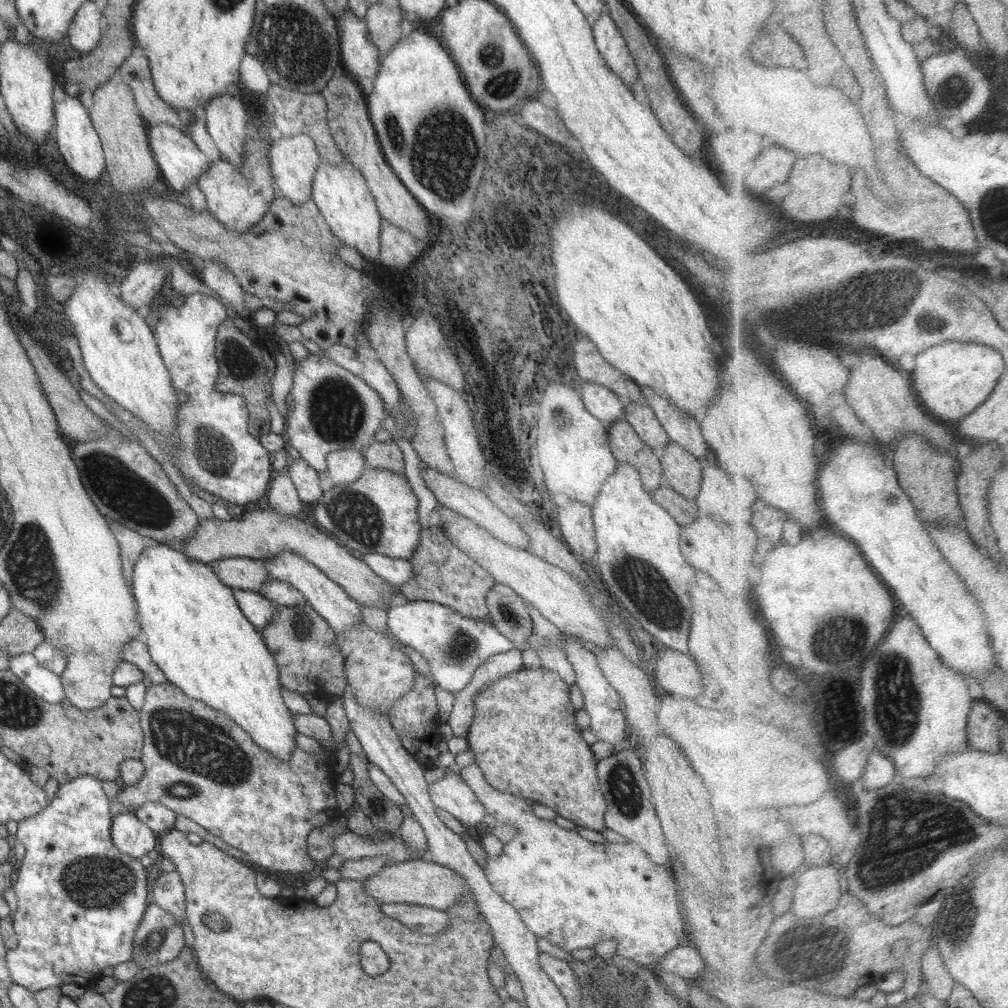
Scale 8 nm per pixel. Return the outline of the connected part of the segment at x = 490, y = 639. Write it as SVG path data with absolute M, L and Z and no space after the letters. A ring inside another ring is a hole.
M423 600L409 601L386 611L386 624L390 632L407 648L420 652L430 666L430 675L435 684L454 695L470 682L472 674L482 662L494 654L514 649L514 642L506 638L488 619L466 618L442 604Z

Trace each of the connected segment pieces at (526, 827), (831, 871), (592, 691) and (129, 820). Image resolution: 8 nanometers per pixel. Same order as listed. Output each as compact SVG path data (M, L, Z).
M476 764L463 768L460 771L460 776L468 783L470 790L479 798L486 813L494 816L496 821L504 822L504 824L514 824L516 826L513 838L510 839L508 844L504 844L503 854L500 857L489 856L487 864L482 868L489 882L492 884L493 889L520 914L520 918L524 921L526 927L530 929L531 933L534 933L538 938L548 939L553 945L559 946L562 952L568 951L569 953L579 948L594 946L600 940L614 938L614 940L617 940L618 954L624 956L624 958L616 959L623 960L626 963L633 963L636 967L658 962L658 958L662 958L672 948L676 948L676 946L682 944L682 940L684 940L684 920L682 920L682 914L680 914L680 904L676 900L676 890L674 890L672 874L664 868L664 865L658 866L658 864L652 862L642 848L638 848L635 843L624 844L624 846L622 844L594 844L594 842L588 842L586 838L582 838L576 831L560 827L554 820L542 820L538 818L538 816L534 815L534 811L531 810L532 806L528 806L524 798L510 793L500 792L488 784L486 777L482 774L482 769Z
M836 866L812 868L800 878L796 890L796 906L806 918L828 916L842 900L842 872Z
M565 634L565 655L572 664L572 669L575 671L576 680L575 684L580 688L584 696L584 710L590 716L589 729L598 736L599 740L613 744L617 748L623 747L633 740L626 730L626 722L624 713L624 705L621 701L621 696L618 691L608 682L605 674L596 662L596 656L591 651L588 651L580 642L576 642L572 635Z
M132 812L113 815L111 840L122 854L140 859L160 844L160 838Z

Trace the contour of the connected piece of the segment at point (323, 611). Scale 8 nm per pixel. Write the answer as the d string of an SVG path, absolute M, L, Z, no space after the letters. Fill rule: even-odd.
M280 552L280 556L266 559L264 566L268 570L270 579L276 579L292 585L299 590L308 601L308 604L332 627L335 634L340 636L346 628L354 628L354 624L360 624L361 612L358 604L348 596L348 593L336 581L330 580L320 568L298 554L292 552Z

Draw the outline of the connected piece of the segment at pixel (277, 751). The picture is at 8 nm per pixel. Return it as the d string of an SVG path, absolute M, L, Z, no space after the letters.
M157 542L138 556L132 572L132 589L137 603L142 641L154 664L166 674L168 683L176 685L186 696L200 700L207 707L230 716L264 752L288 762L296 748L296 725L290 709L280 694L278 665L266 647L263 635L244 616L234 598L233 588L222 584L210 564L192 560L184 552Z

